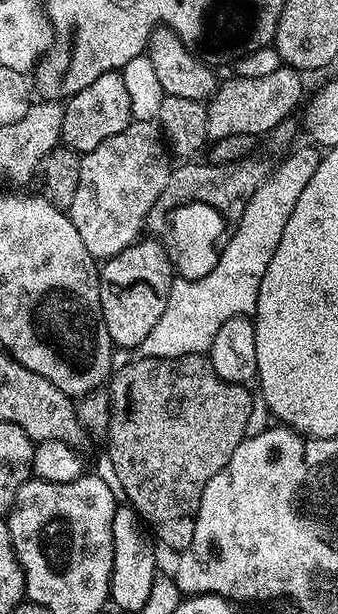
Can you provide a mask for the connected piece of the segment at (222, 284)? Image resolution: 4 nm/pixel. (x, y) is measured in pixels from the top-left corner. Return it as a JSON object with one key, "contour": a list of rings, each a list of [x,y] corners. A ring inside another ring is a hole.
{"contour":[[[314,146],[311,147],[297,148],[276,171],[274,168],[273,173],[268,174],[257,193],[253,193],[231,240],[223,247],[213,269],[214,275],[200,283],[172,282],[165,313],[161,313],[157,325],[149,329],[149,337],[145,337],[141,344],[146,358],[172,359],[210,352],[213,337],[217,337],[217,329],[221,329],[225,321],[238,315],[250,316],[254,312],[261,277],[265,277],[265,269],[269,269],[269,261],[273,261],[273,253],[277,253],[281,233],[285,233],[285,225],[289,225],[297,197],[301,197],[305,185],[309,185],[309,177],[317,173],[321,155]]]}

